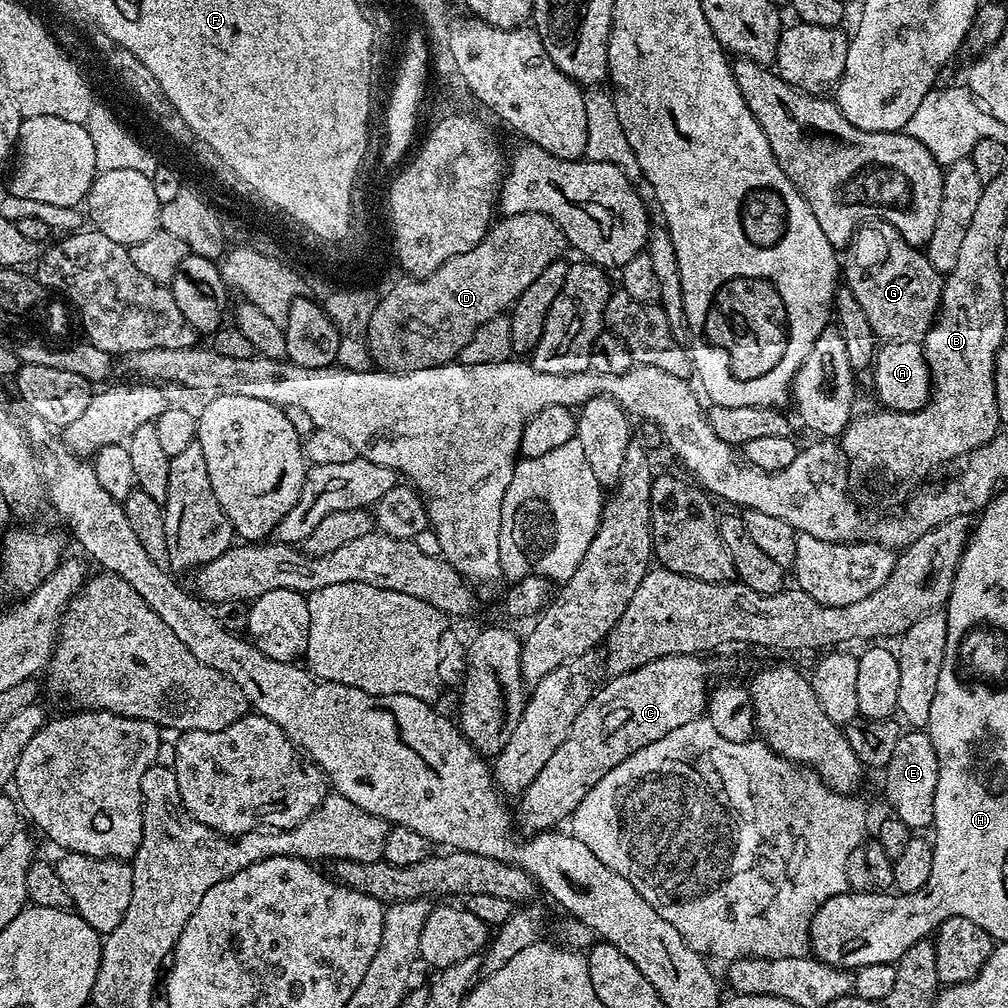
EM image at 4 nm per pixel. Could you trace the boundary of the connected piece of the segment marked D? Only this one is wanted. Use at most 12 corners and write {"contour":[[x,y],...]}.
{"contour":[[552,217],[484,240],[381,299],[386,372],[451,364],[566,248]]}

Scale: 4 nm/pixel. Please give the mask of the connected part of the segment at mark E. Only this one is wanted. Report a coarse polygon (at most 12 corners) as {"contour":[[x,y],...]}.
{"contour":[[927,731],[901,735],[883,769],[891,815],[932,828],[938,758]]}

